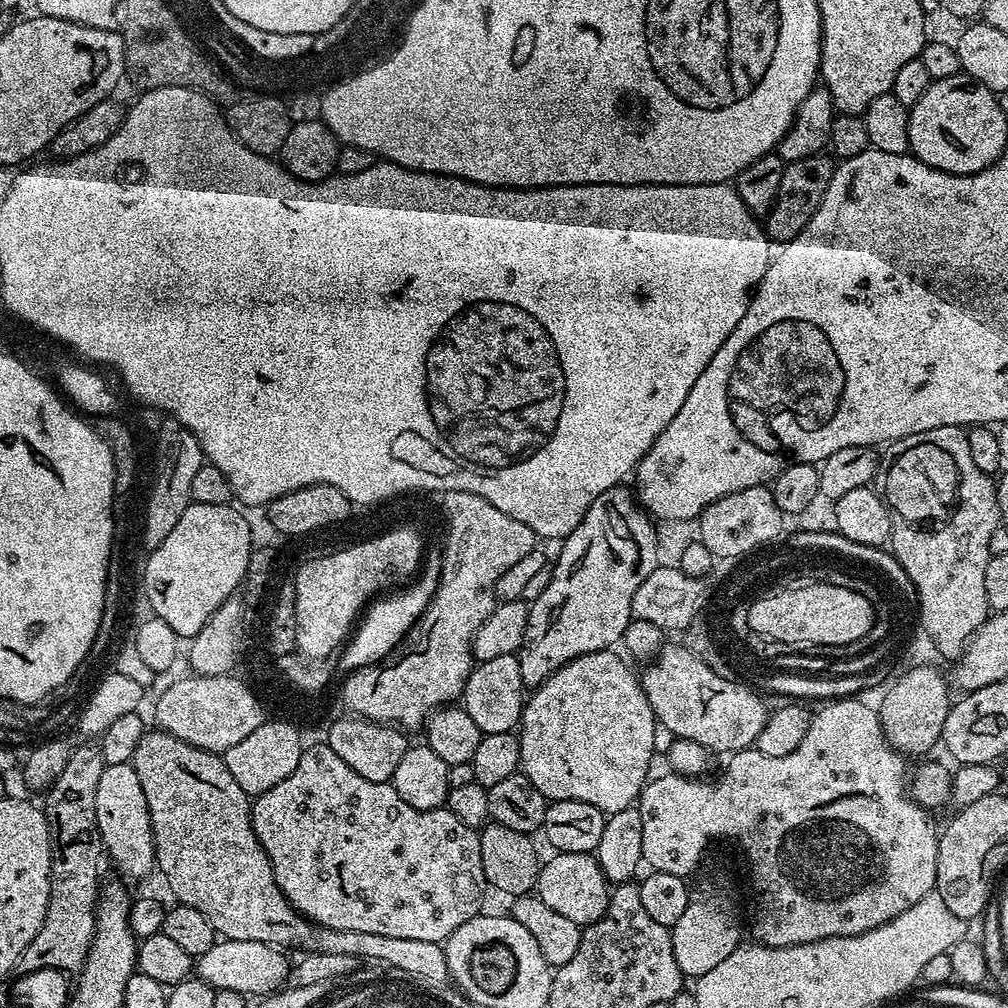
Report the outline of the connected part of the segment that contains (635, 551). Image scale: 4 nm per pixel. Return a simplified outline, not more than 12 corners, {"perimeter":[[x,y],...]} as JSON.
{"perimeter":[[633,489],[594,498],[531,601],[534,690],[619,645],[658,528]]}

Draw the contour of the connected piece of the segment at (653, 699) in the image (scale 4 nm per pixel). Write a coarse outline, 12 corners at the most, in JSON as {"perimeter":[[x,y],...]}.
{"perimeter":[[680,642],[642,672],[656,723],[712,754],[755,745],[770,711]]}

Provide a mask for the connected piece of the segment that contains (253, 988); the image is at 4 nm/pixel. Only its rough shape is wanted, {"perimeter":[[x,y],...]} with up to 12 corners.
{"perimeter":[[220,938],[194,972],[211,988],[263,998],[290,960],[271,944]]}

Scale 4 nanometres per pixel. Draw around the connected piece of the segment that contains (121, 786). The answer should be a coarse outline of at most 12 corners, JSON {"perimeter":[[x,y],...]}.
{"perimeter":[[131,763],[98,783],[107,859],[136,880],[153,871],[150,810]]}

